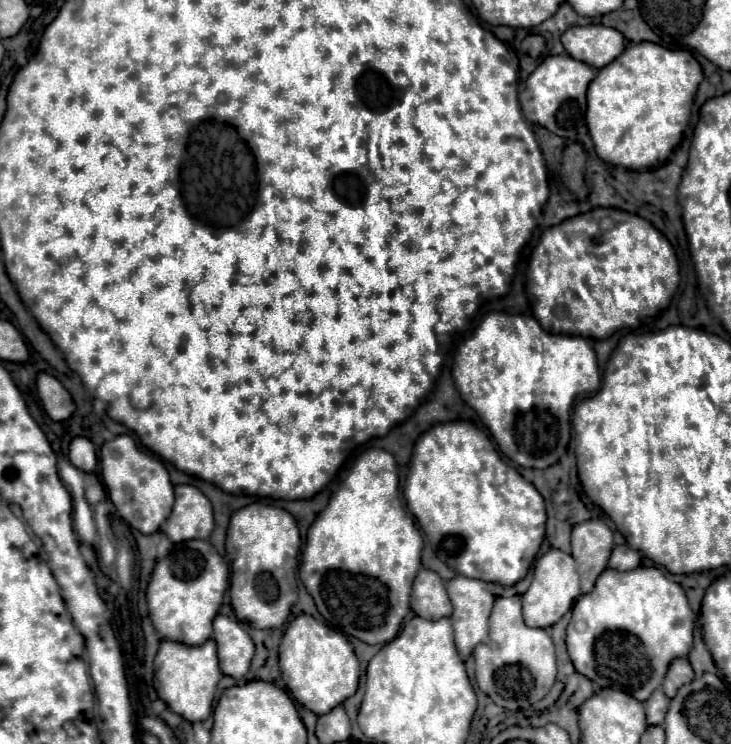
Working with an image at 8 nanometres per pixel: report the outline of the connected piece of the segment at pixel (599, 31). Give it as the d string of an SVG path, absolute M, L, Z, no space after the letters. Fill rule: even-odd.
M603 24L571 26L561 42L569 56L581 60L593 68L603 68L613 62L625 48L625 38L615 28Z

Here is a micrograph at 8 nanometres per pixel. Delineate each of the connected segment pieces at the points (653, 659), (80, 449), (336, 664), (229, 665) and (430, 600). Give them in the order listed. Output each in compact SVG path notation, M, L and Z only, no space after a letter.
M639 566L631 572L615 572L607 568L589 594L579 596L573 606L573 616L567 628L567 652L575 670L601 688L613 688L635 696L645 702L653 690L657 690L667 674L669 664L675 658L685 658L693 646L693 620L695 614L689 608L685 590L665 578L657 566Z
M75 436L69 444L69 460L73 466L81 468L83 472L93 472L97 466L97 456L95 456L93 444L83 436Z
M299 614L289 622L279 646L279 670L293 698L317 716L343 704L359 686L359 660L347 636L317 622L311 614Z
M221 614L213 620L213 630L221 672L241 680L247 674L255 652L251 636L239 626L237 620Z
M421 570L415 578L411 592L411 610L427 620L451 616L451 600L445 584L433 570Z

